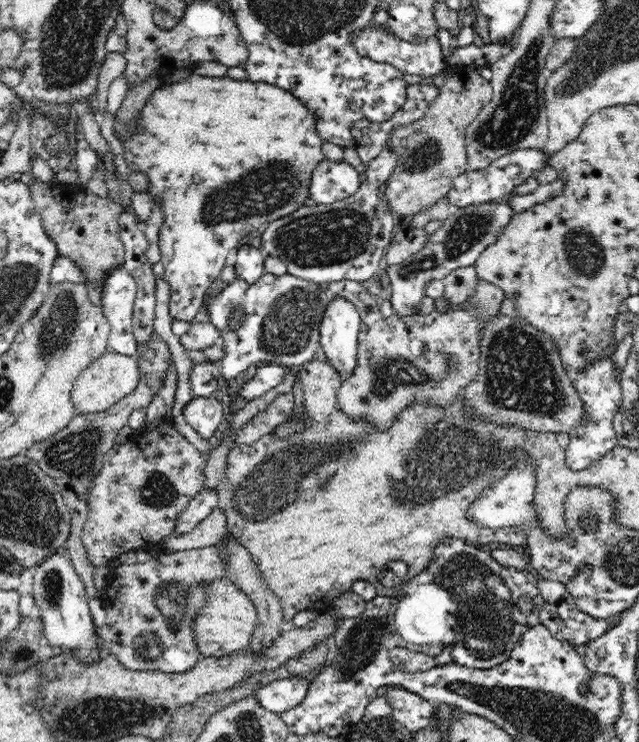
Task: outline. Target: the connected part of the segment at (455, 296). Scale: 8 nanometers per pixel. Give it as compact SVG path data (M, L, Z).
M474 266L454 270L443 280L445 292L443 298L454 307L466 305L476 293L479 277Z

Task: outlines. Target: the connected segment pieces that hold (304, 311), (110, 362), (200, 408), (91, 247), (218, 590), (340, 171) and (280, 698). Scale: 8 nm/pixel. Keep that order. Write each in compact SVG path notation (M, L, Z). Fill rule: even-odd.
M264 273L254 284L248 284L237 277L220 294L204 299L210 324L223 332L219 341L224 347L224 356L219 362L222 378L234 380L254 364L273 363L299 369L301 365L311 361L321 348L319 338L323 314L328 304L334 300L334 296L326 296L327 287L326 284L314 284L290 274L275 276ZM236 308L243 308L244 318L241 328L234 331L230 329L228 321Z
M108 350L100 358L91 362L76 378L72 389L71 400L75 410L79 414L94 414L109 410L130 394L140 380L140 369L138 369L139 357L118 354Z
M196 397L184 408L184 420L205 439L209 439L216 432L222 418L223 406L218 399Z
M30 178L31 197L40 213L46 234L56 243L58 252L74 262L85 273L90 301L102 308L102 288L106 276L125 262L125 250L119 237L119 218L124 212L108 196L100 196L80 188L78 184L42 183Z
M228 579L208 582L205 594L206 604L192 622L194 640L202 657L222 658L249 648L257 622L257 610L250 597Z
M324 159L314 169L310 176L310 202L313 204L334 204L342 198L352 196L358 186L361 177L351 164L346 162L332 162Z
M302 677L276 679L270 684L259 686L256 697L260 706L279 715L298 706L306 696L310 681Z

